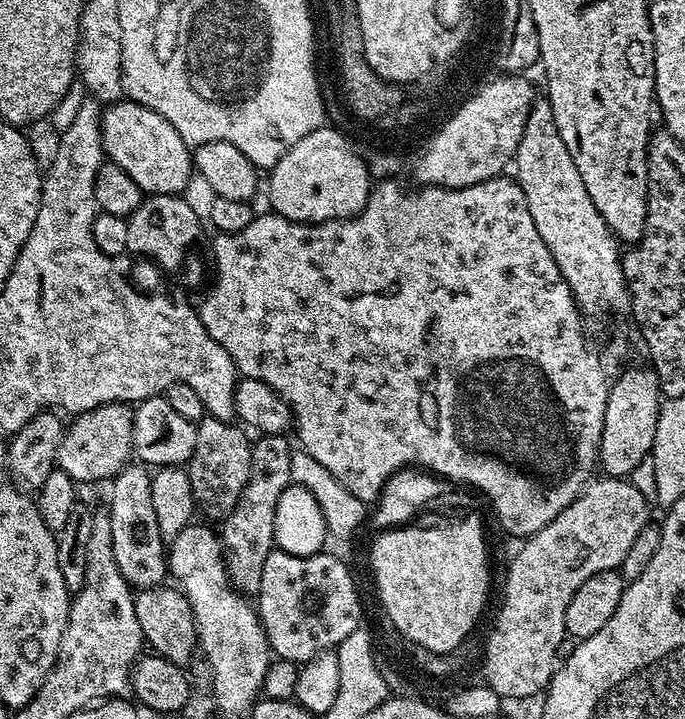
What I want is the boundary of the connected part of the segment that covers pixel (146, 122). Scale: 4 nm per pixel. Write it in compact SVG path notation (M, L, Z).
M120 98L117 104L112 104L109 108L107 105L103 109L100 125L102 126L105 157L111 163L122 166L122 170L126 170L126 174L130 174L130 178L134 178L134 182L138 182L141 193L154 196L174 196L185 191L183 188L191 182L192 176L194 180L193 153L188 145L182 142L178 130L174 130L174 126L170 126L170 122L166 122L166 118L162 118L162 114L141 104L135 104L133 100Z

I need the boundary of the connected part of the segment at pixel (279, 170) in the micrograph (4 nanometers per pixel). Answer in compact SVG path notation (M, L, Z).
M321 126L306 138L294 142L282 158L267 173L266 188L268 184L268 200L271 211L287 220L302 222L303 224L321 224L327 220L349 220L357 216L368 204L370 191L370 177L359 151L352 149L352 144L336 128Z

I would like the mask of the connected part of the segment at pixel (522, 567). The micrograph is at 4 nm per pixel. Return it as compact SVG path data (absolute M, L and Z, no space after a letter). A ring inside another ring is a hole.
M601 475L585 487L554 522L542 526L534 535L527 537L516 552L516 557L508 564L508 577L504 580L504 605L492 624L492 633L488 641L482 644L482 661L484 660L483 683L494 689L505 701L524 702L528 697L545 691L551 685L553 675L558 667L558 646L565 638L566 606L574 598L578 586L586 578L594 578L599 572L619 569L626 558L634 538L642 534L649 524L648 500L644 492L633 481L619 476Z

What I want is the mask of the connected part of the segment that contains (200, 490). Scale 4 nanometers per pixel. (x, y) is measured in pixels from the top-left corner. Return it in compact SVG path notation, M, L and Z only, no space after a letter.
M205 415L196 425L196 445L194 454L188 459L186 471L190 478L190 490L196 499L196 507L209 516L209 521L227 520L238 506L246 484L250 482L252 444L247 435L249 433L243 427L210 415Z

